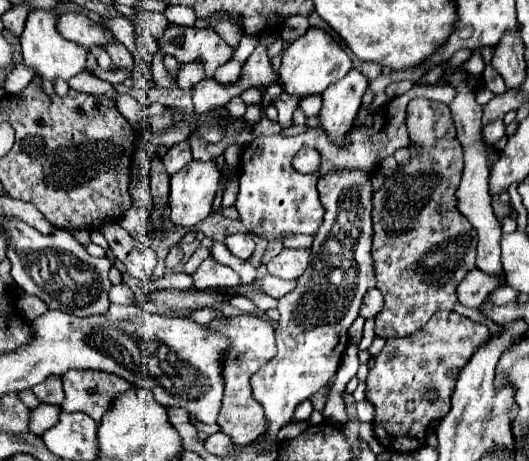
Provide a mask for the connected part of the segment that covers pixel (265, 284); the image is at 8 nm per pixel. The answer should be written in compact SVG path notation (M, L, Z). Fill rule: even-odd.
M266 275L266 277L260 281L260 289L262 289L264 293L268 293L270 297L274 297L274 299L286 295L286 293L292 291L294 287L296 287L296 281L282 281L282 279L270 277L270 275Z

